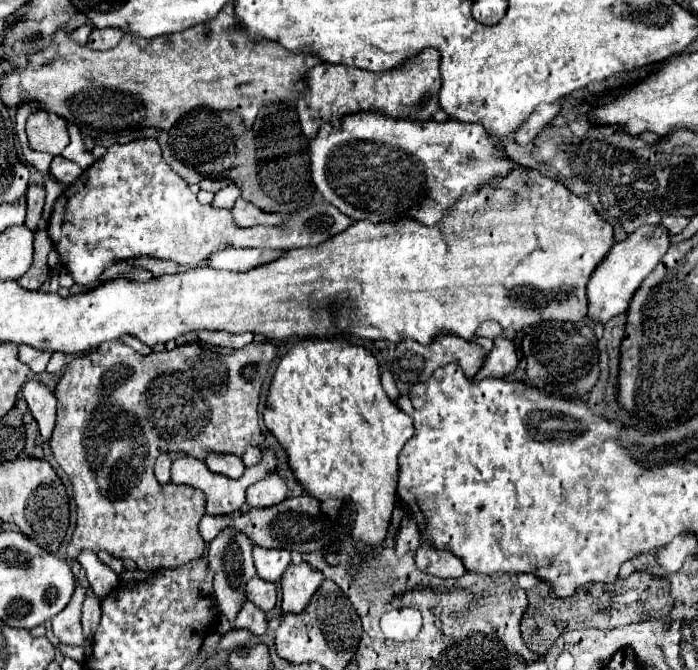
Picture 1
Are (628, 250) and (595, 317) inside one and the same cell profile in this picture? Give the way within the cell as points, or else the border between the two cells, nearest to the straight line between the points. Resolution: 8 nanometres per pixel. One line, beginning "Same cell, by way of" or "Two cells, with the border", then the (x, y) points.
Same cell, by way of (596, 291)

